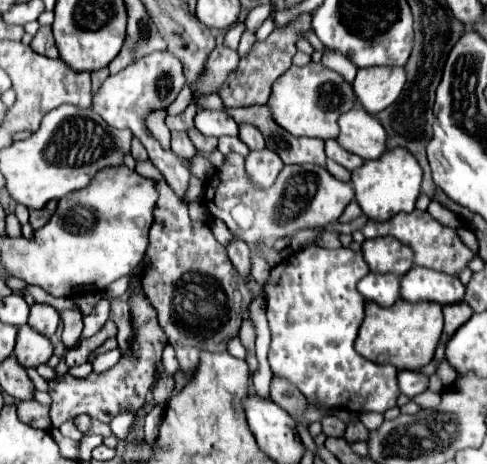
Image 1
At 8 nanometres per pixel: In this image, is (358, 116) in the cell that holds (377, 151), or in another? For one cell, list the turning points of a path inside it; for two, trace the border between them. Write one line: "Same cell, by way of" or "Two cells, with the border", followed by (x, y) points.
Same cell, by way of (371, 144)

